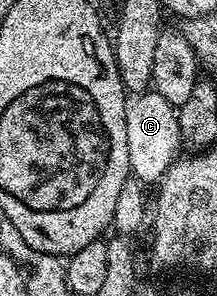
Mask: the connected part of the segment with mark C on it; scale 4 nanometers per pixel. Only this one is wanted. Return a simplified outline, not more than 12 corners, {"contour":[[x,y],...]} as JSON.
{"contour":[[162,95],[126,102],[131,174],[159,182],[177,158],[180,117]]}

